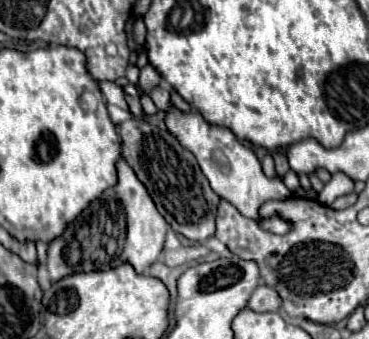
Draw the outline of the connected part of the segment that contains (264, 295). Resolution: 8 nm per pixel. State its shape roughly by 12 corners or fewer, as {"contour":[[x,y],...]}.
{"contour":[[260,285],[248,301],[252,311],[278,311],[276,289]]}

